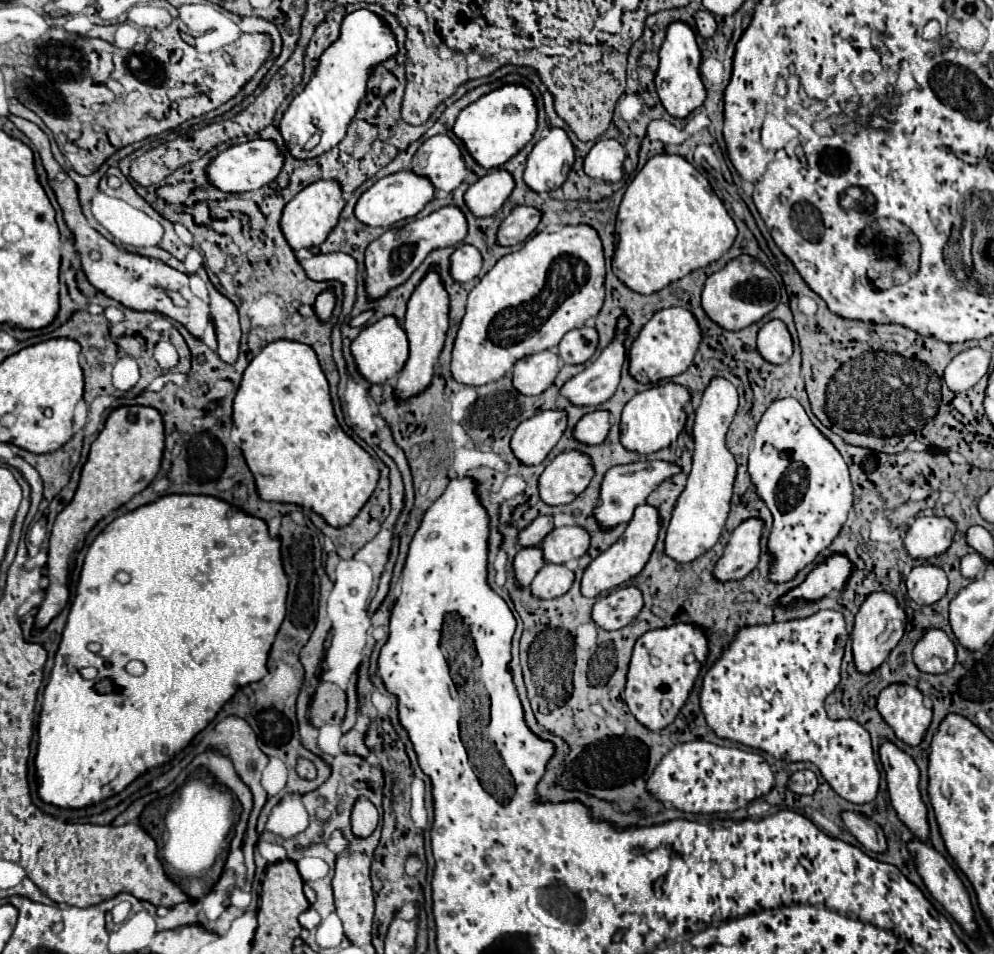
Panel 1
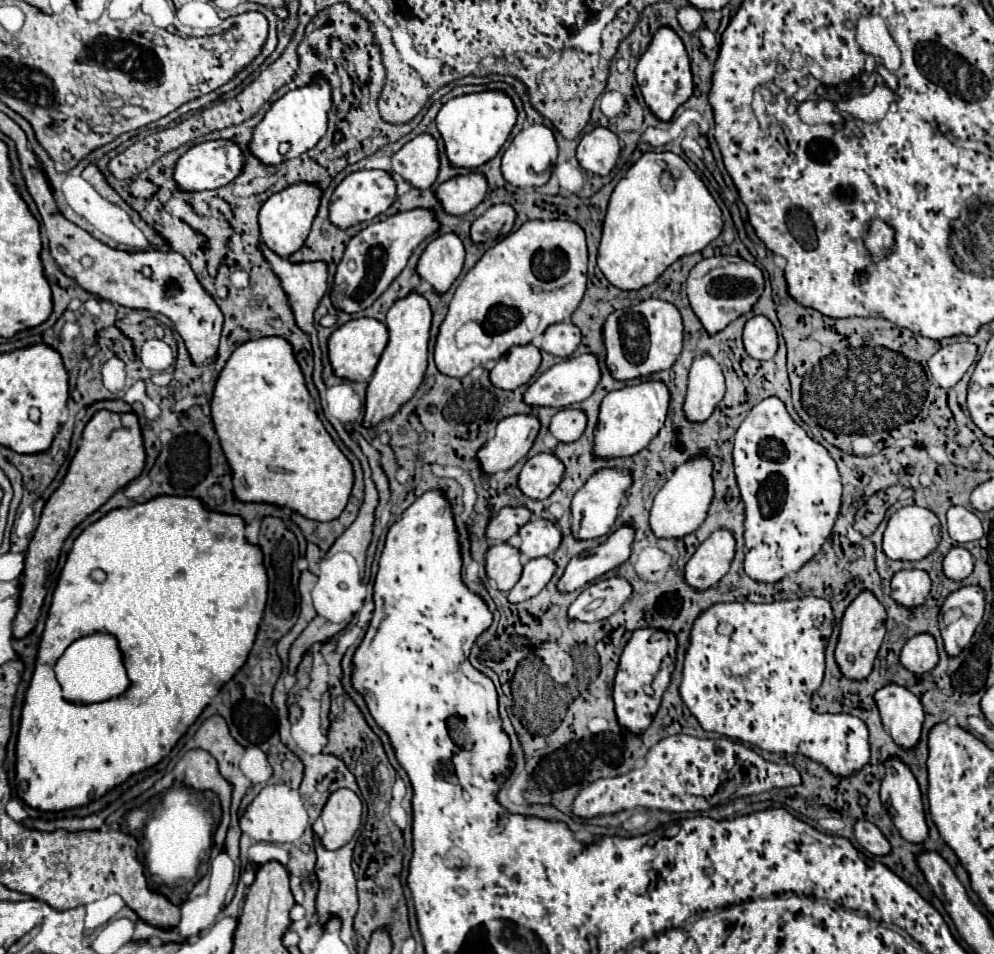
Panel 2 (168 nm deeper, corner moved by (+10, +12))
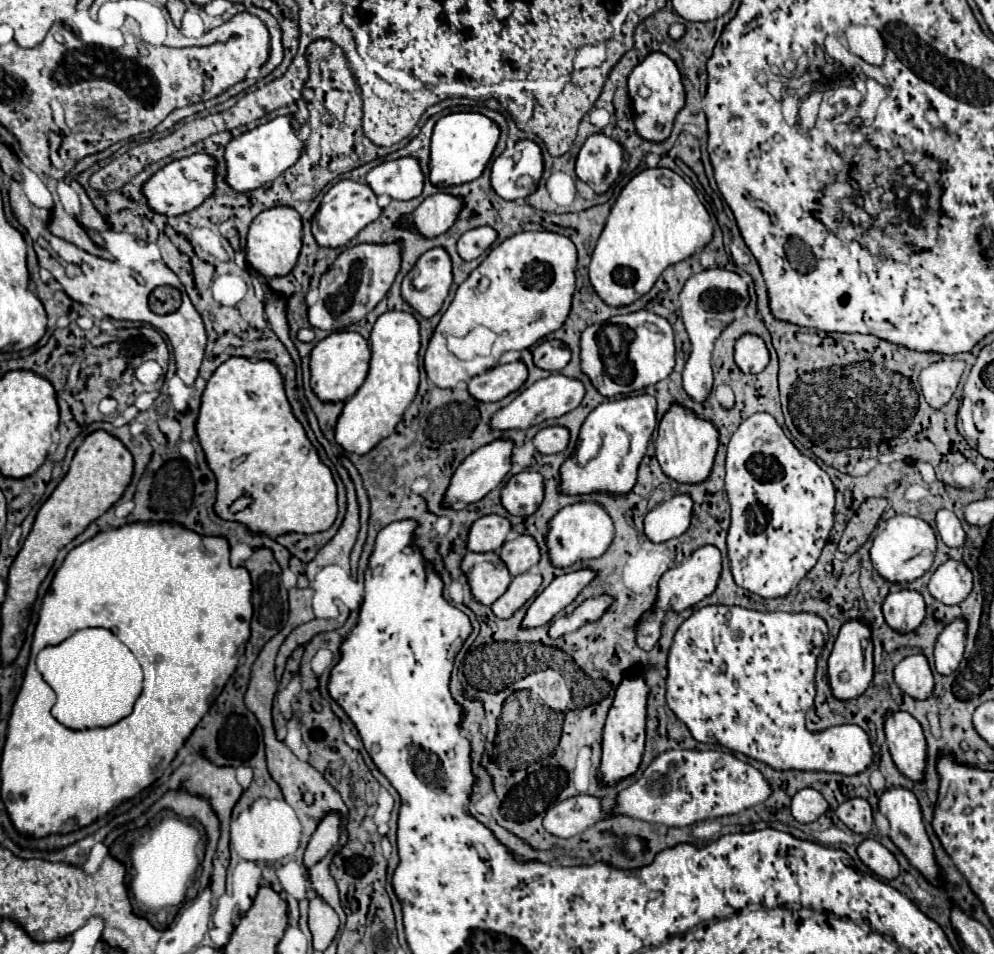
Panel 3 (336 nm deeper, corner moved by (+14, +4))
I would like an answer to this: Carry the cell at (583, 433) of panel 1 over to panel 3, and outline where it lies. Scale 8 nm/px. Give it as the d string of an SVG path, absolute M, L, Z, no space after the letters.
M552 425L552 427L544 427L536 433L534 437L534 445L540 453L550 455L550 453L560 453L568 447L570 443L570 431L562 425Z

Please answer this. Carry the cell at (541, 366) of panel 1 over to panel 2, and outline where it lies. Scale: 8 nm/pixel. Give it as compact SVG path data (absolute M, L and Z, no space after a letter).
M516 345L508 353L504 353L504 357L500 357L500 361L490 371L488 377L490 377L492 385L496 385L498 389L510 391L510 389L516 389L516 387L528 383L530 377L536 373L540 361L542 361L542 357L540 357L538 347Z

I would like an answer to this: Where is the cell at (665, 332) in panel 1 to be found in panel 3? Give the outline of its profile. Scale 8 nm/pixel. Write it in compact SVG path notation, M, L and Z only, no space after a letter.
M652 311L616 315L606 323L590 325L582 333L580 347L582 369L604 397L628 395L648 385L656 385L674 369L676 351L672 325Z

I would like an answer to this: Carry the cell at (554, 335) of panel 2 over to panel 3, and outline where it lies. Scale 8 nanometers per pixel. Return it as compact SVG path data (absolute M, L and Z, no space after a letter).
M542 341L534 347L534 365L546 371L562 371L570 361L570 349L564 341Z

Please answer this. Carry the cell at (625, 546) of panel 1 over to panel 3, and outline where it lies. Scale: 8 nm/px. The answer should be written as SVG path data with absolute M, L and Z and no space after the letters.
M580 569L566 575L556 577L530 605L522 625L524 627L540 627L552 621L554 615L558 615L564 607L568 607L578 593L596 577L596 571L592 569Z

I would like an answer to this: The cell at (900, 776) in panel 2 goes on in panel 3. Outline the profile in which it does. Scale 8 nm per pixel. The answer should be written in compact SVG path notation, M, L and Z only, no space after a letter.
M890 787L882 793L880 801L878 801L878 811L890 821L890 833L888 837L892 839L892 843L906 855L906 859L934 885L940 883L938 879L938 865L934 861L934 851L930 845L930 839L926 835L924 823L922 823L922 813L920 813L920 805L918 799L914 797L912 791L904 789L904 787Z

